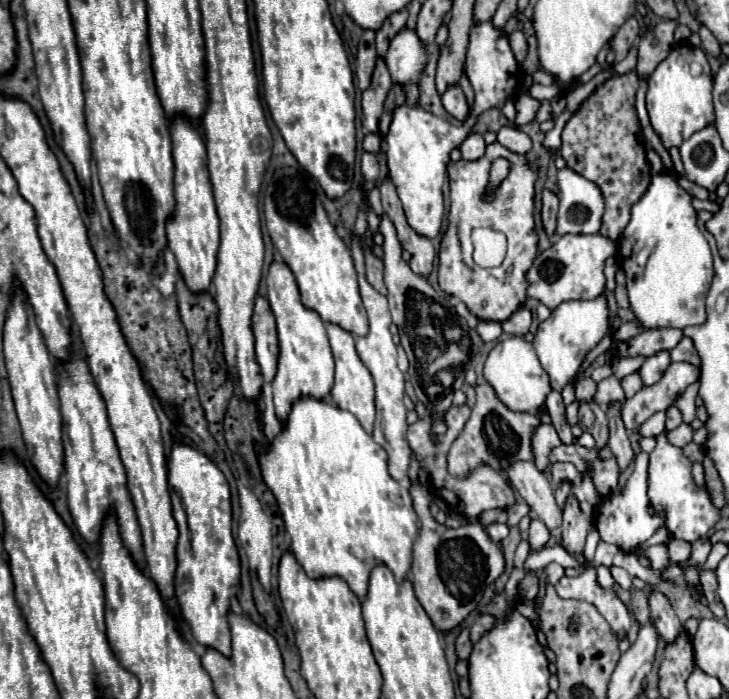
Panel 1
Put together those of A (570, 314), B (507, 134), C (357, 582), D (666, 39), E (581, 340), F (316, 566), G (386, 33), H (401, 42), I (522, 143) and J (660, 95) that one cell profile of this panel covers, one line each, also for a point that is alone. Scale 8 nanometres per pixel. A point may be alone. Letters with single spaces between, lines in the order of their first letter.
A E
B I
C F
D
G
H
J

